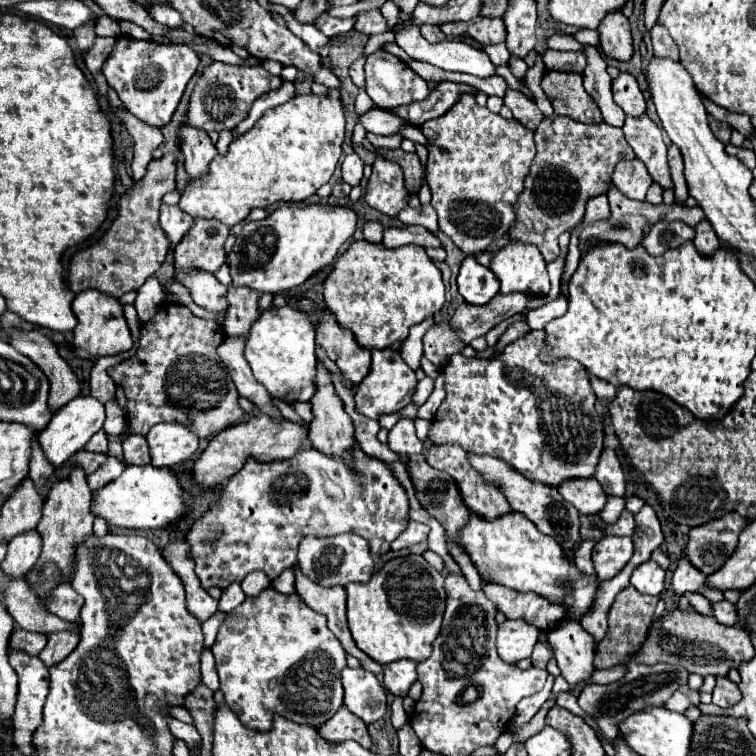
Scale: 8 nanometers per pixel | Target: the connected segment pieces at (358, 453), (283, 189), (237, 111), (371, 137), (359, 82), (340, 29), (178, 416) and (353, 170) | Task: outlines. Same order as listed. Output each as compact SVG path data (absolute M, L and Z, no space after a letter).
M361 448L353 452L353 460L357 472L349 470L341 460L327 458L317 450L299 450L293 458L281 462L245 462L245 466L229 478L227 486L223 488L219 500L209 506L209 510L197 520L219 520L219 528L213 526L197 526L193 524L187 532L187 542L193 540L197 548L191 548L189 554L195 560L195 573L205 590L218 586L225 590L233 582L241 582L249 572L263 570L269 580L275 580L283 570L295 564L297 546L305 536L337 536L341 532L353 532L365 538L371 546L373 556L381 556L389 552L393 538L401 534L401 530L409 522L409 502L405 490L395 480L391 468L377 460L363 454Z
M329 88L323 96L295 96L289 102L267 110L245 136L231 142L229 152L225 156L217 154L209 166L209 174L203 180L193 180L187 184L179 200L179 206L193 218L217 218L227 226L235 226L241 220L245 220L253 208L267 210L279 202L303 202L305 198L313 196L317 188L329 182L341 156L343 132L345 114L343 100L337 88Z
M211 62L199 76L191 94L187 124L205 132L233 130L241 120L247 118L253 102L261 94L281 88L281 84L281 76L273 76L261 66L231 66L223 62Z
M367 134L367 140L377 146L377 148L399 148L403 142L401 134L395 136L377 136L377 134Z
M357 58L351 68L349 68L349 74L351 74L351 80L357 88L365 88L365 72L363 72L363 66L365 66L365 58Z
M321 14L315 20L315 26L325 36L333 38L333 36L339 36L339 34L349 32L353 28L353 22L355 22L355 16L351 16L351 18L335 18L335 16L329 16L329 14Z
M161 306L157 310L149 324L141 328L137 354L107 370L125 392L133 434L147 436L151 426L173 422L187 426L199 438L211 438L245 418L233 380L217 358L217 346L223 338L221 324L197 318L185 306Z
M355 152L345 156L343 166L341 166L341 176L343 176L343 182L347 182L349 186L359 186L361 184L363 162L361 162L361 158Z

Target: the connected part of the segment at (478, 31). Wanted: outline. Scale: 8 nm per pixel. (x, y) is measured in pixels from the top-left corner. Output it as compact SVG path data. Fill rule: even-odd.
M477 16L469 22L449 22L449 24L439 26L439 28L449 36L451 34L455 34L455 36L469 34L471 38L475 38L483 46L501 44L501 42L505 42L505 36L507 36L503 18L481 18L481 16Z

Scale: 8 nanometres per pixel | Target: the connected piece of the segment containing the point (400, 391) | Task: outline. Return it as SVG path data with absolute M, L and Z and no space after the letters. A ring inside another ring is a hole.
M373 350L371 352L373 364L371 372L365 376L365 380L355 388L355 410L371 420L377 420L381 414L393 414L405 408L411 402L411 396L415 394L417 378L415 372L403 362L397 350Z

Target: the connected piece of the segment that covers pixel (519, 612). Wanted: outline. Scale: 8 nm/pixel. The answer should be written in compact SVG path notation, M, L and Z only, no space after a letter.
M487 584L483 590L507 618L523 618L543 632L551 630L563 620L563 608L543 600L537 594L519 594L499 584Z

